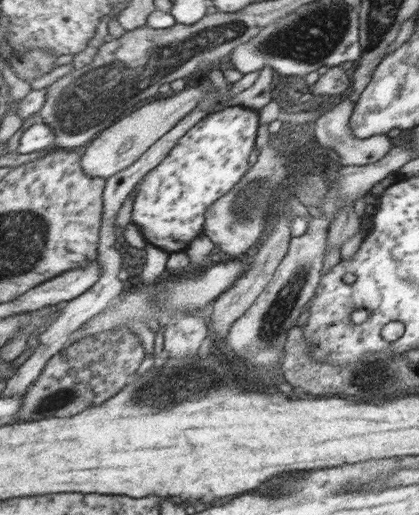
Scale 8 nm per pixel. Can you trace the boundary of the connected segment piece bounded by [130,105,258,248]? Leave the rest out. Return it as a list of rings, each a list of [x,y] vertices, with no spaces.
[[[241,105],[207,115],[180,138],[157,168],[140,180],[132,200],[131,222],[140,226],[150,244],[160,248],[163,238],[191,242],[201,236],[208,211],[235,190],[249,170],[247,156],[256,144],[257,115]]]

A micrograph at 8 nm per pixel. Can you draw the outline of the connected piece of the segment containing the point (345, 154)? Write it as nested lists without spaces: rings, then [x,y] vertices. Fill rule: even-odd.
[[[329,109],[315,120],[313,129],[316,143],[325,150],[333,150],[342,166],[371,164],[385,156],[398,142],[386,134],[353,138],[347,120],[349,114],[335,114],[335,110]]]

